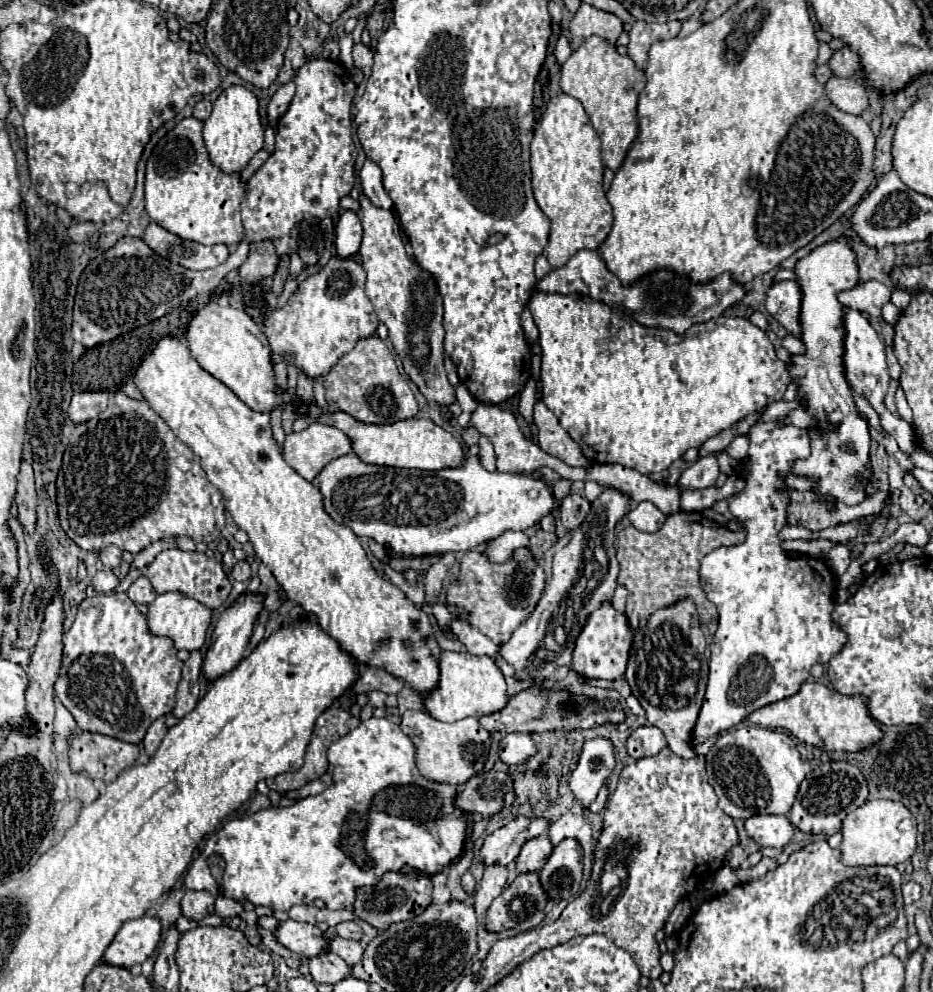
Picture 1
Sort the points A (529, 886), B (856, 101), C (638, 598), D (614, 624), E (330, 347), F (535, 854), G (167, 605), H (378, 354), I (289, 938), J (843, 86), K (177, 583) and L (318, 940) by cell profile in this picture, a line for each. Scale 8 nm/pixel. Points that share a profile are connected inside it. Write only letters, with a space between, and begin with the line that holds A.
A
B J
C
D
E
F
G
H
I L
K

